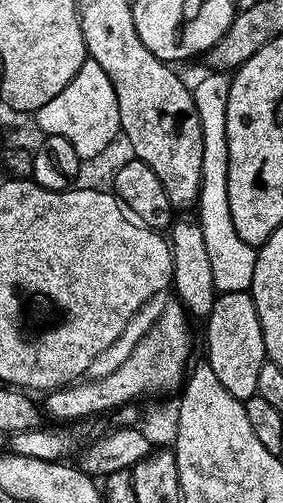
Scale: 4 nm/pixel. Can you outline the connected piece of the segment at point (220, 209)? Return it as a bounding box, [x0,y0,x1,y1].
[193,72,257,294]

